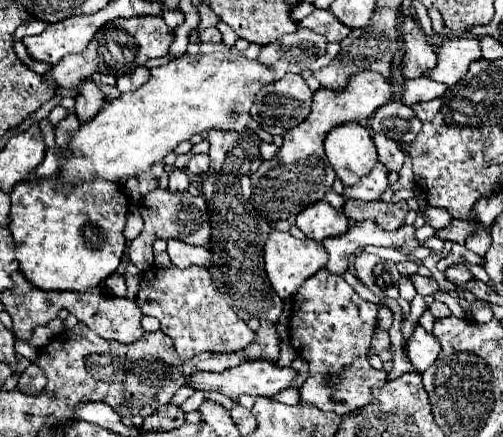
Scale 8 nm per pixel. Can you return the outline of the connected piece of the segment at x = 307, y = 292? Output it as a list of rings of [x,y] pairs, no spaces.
[[[318,270],[298,288],[290,318],[290,342],[308,362],[308,378],[300,386],[302,402],[342,416],[370,404],[372,388],[382,388],[386,382],[386,372],[374,370],[366,358],[376,320],[378,306],[362,300],[338,274]]]

